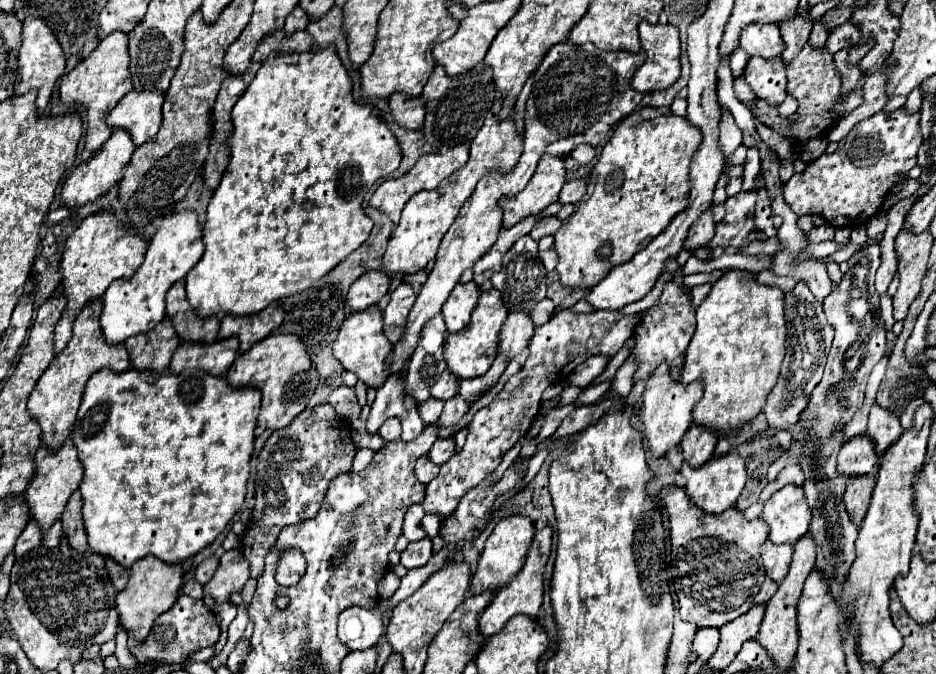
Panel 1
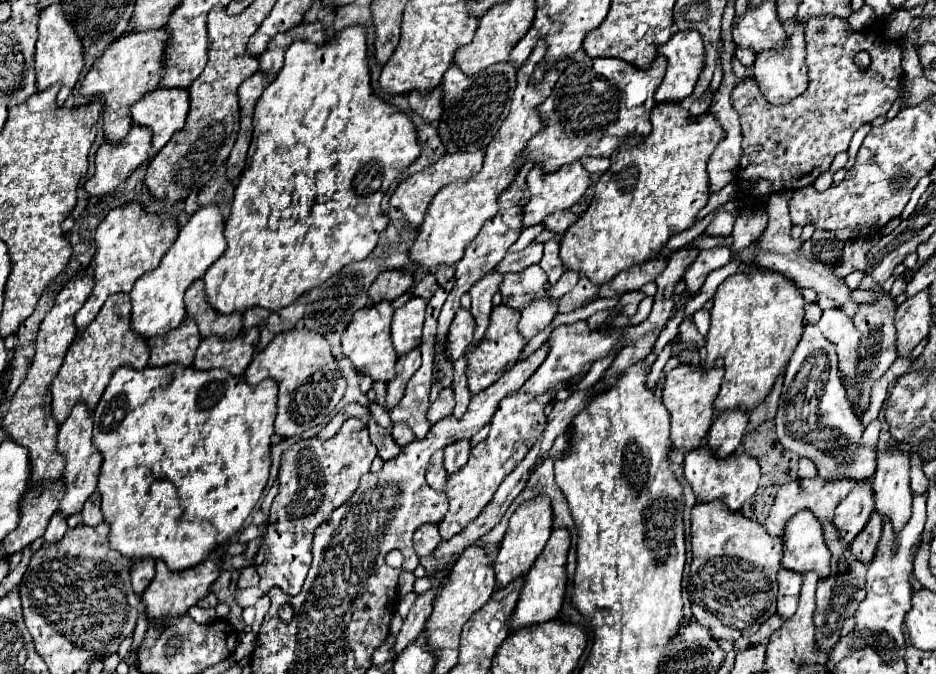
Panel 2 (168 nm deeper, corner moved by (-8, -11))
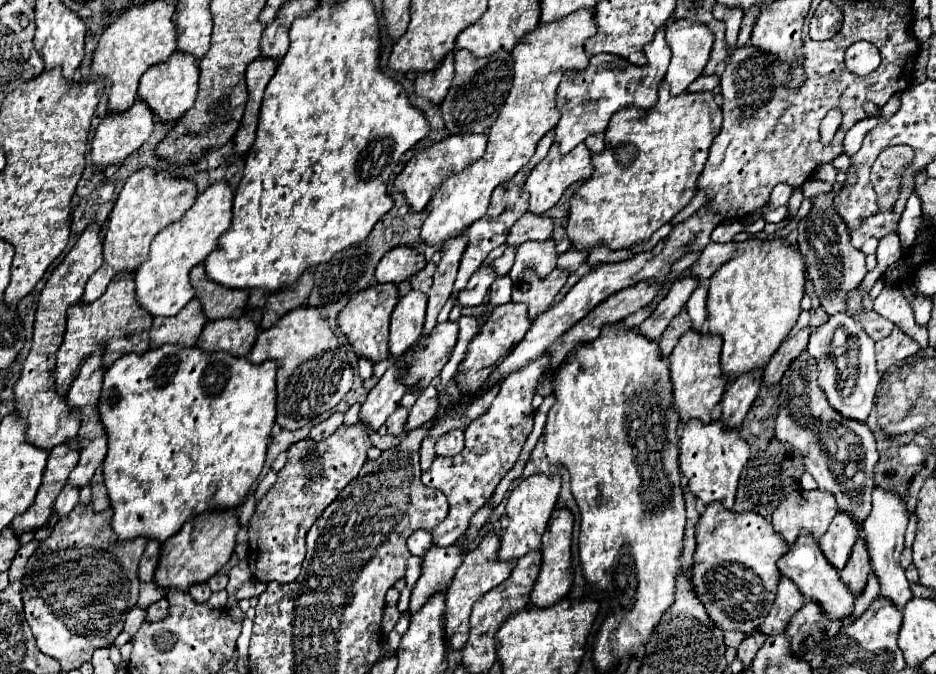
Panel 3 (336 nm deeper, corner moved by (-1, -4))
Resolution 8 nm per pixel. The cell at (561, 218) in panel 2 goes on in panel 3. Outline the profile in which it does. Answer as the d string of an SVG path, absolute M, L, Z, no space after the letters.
M526 214L510 230L510 240L506 240L506 244L516 248L528 240L548 240L550 234L552 234L552 218Z

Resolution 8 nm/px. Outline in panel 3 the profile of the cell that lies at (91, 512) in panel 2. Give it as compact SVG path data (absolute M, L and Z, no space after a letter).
M98 468L92 478L92 504L94 504L96 512L102 512L110 506L110 498L108 498L104 478L102 478L102 468Z

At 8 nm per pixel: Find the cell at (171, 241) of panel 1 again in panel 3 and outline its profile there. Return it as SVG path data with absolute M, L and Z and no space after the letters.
M216 182L196 198L196 204L178 222L168 224L154 238L148 260L136 270L136 298L146 312L152 316L174 316L194 298L190 270L206 260L216 248L220 234L232 224L232 202L232 188L226 182Z

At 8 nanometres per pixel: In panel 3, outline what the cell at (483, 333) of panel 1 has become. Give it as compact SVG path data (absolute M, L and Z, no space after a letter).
M508 302L502 306L496 306L488 318L488 322L480 328L478 336L474 336L474 340L470 342L470 348L466 350L466 358L462 360L460 368L458 368L458 388L462 390L462 394L474 394L478 392L488 376L494 372L494 368L498 366L498 362L502 358L506 358L518 342L522 342L524 334L530 330L532 320L526 318L526 304L516 304L516 302Z

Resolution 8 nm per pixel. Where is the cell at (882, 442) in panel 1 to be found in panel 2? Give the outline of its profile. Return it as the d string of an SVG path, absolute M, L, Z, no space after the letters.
M897 447L877 451L877 471L873 475L875 507L891 519L899 529L911 515L911 489L909 489L909 453Z

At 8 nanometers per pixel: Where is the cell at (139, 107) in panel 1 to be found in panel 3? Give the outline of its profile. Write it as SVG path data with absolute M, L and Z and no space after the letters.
M174 52L168 60L164 60L162 64L152 66L140 80L140 88L138 88L138 96L154 110L154 114L162 120L162 122L176 122L188 108L192 108L194 100L196 100L196 92L198 92L198 76L200 76L200 68L198 68L198 60L182 54L182 52Z

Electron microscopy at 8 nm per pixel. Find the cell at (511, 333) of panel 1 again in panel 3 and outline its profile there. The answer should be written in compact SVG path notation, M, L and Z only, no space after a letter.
M558 268L544 278L526 270L514 282L512 300L524 302L528 306L528 316L534 320L536 316L540 316L552 306L552 300L560 292L560 288L566 284L566 278L568 278L568 272L560 272Z

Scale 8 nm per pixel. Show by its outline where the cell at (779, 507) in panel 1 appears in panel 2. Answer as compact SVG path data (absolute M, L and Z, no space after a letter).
M799 511L785 523L783 535L783 559L781 567L789 571L815 571L819 577L829 575L831 553L825 545L821 523L809 515L809 511Z

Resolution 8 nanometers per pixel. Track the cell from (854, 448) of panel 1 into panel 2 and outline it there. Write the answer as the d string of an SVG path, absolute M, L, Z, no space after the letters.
M855 483L855 487L849 491L849 495L837 505L833 523L837 529L841 529L841 535L847 543L853 541L853 537L865 527L873 505L873 485L869 483Z

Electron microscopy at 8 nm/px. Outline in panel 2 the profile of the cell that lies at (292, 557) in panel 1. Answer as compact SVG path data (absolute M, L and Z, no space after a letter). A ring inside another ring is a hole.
M347 419L335 437L321 441L319 437L299 439L281 455L279 493L273 499L269 523L259 553L255 557L257 573L261 577L259 589L267 593L271 587L281 587L289 595L297 595L303 587L305 575L311 567L311 537L313 531L341 507L357 489L363 473L369 473L371 461L377 457L375 445L369 441L367 425L359 419ZM309 451L319 463L319 469L309 469Z

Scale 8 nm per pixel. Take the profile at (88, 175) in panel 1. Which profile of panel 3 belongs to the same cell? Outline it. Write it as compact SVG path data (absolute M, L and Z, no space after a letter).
M136 98L136 104L132 104L126 112L110 112L96 128L94 140L92 140L92 162L98 168L106 168L112 164L122 164L132 152L136 152L152 134L154 130L154 112L150 106L142 100Z

